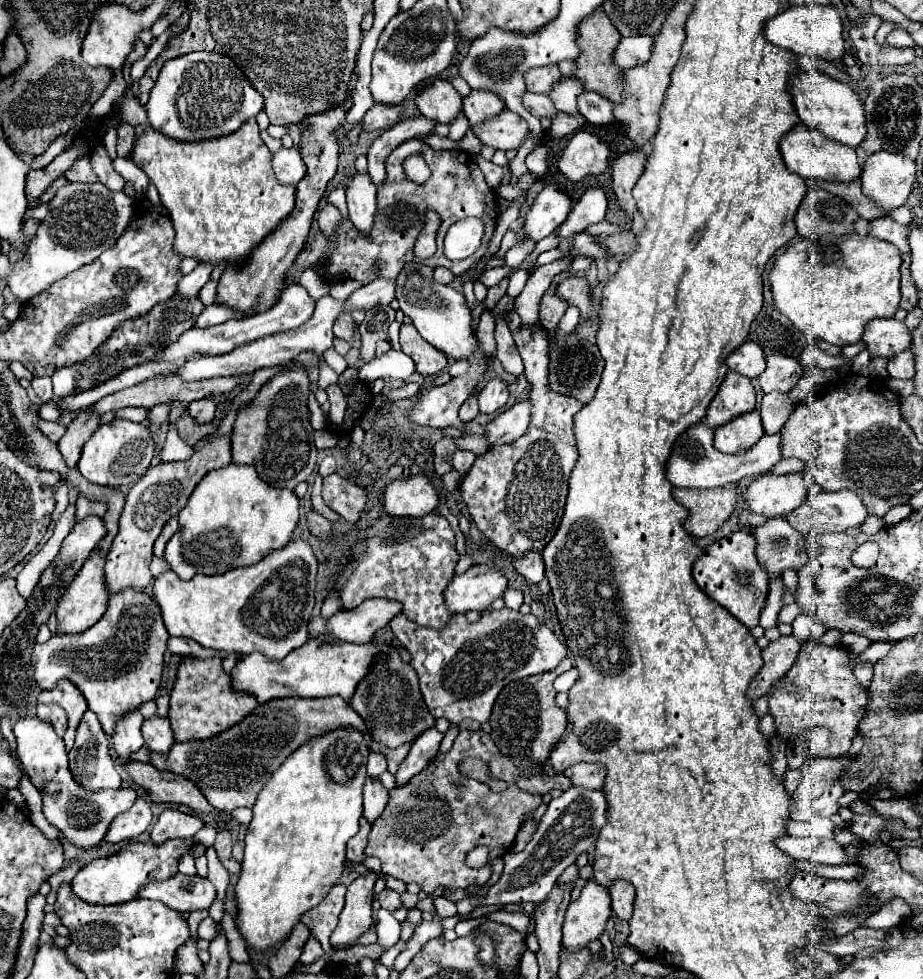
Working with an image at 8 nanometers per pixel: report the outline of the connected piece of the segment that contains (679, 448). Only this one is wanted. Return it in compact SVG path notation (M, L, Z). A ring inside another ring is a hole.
M695 423L691 429L683 431L681 437L675 441L671 457L667 459L665 477L673 487L687 487L687 489L711 489L723 487L727 483L737 483L747 475L761 475L767 473L777 461L781 459L781 435L763 435L751 449L741 455L727 455L713 447L713 429L705 423Z

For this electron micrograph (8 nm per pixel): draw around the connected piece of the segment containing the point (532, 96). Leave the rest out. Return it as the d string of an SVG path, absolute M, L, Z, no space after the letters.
M523 93L523 105L529 109L529 113L537 119L541 117L553 117L557 113L557 109L553 107L551 99L547 95L539 95L539 93Z

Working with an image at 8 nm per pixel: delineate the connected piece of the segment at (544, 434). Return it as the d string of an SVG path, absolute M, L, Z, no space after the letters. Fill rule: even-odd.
M515 311L507 313L505 321L521 353L525 379L531 385L531 423L527 433L515 443L501 445L479 455L469 473L463 477L459 493L477 529L497 549L517 559L527 551L543 551L559 529L567 501L567 481L577 463L573 417L583 403L547 387L547 331L541 325L525 325Z

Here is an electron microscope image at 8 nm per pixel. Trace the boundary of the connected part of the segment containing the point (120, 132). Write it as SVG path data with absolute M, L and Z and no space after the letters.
M121 123L117 127L117 155L129 157L135 143L135 129L129 123Z

